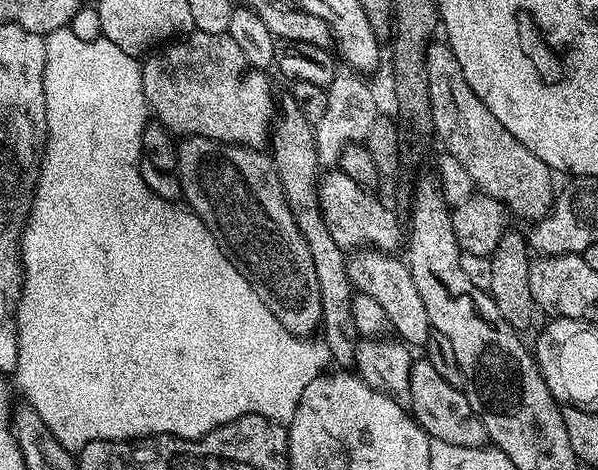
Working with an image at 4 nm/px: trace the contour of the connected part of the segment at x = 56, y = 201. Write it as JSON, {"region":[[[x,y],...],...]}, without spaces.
{"region":[[[65,27],[44,37],[46,67],[44,68],[44,90],[46,91],[46,127],[48,141],[44,144],[44,162],[40,164],[40,178],[36,194],[28,212],[28,222],[20,236],[20,262],[24,268],[24,285],[20,289],[20,300],[16,302],[16,385],[25,402],[50,427],[54,439],[63,449],[78,451],[91,441],[134,441],[168,433],[196,441],[219,425],[230,423],[242,415],[262,415],[285,427],[292,424],[294,411],[302,399],[302,391],[314,383],[320,374],[329,368],[330,351],[322,339],[315,336],[296,337],[258,299],[254,287],[246,283],[244,276],[234,267],[232,260],[224,254],[214,235],[204,226],[202,218],[179,204],[163,201],[140,174],[142,166],[142,133],[150,123],[148,101],[142,91],[141,62],[127,54],[114,43],[99,39],[83,42]]]}

